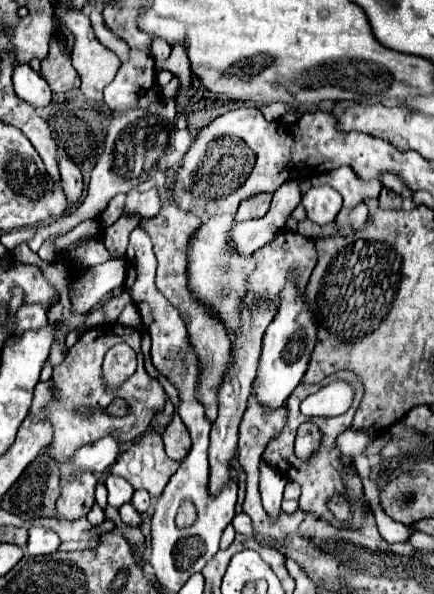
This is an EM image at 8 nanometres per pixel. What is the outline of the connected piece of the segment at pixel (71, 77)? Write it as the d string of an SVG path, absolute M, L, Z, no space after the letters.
M55 36L49 42L49 56L41 62L41 74L49 82L53 93L66 93L79 88L81 84L79 74L71 66L71 60L63 56Z

